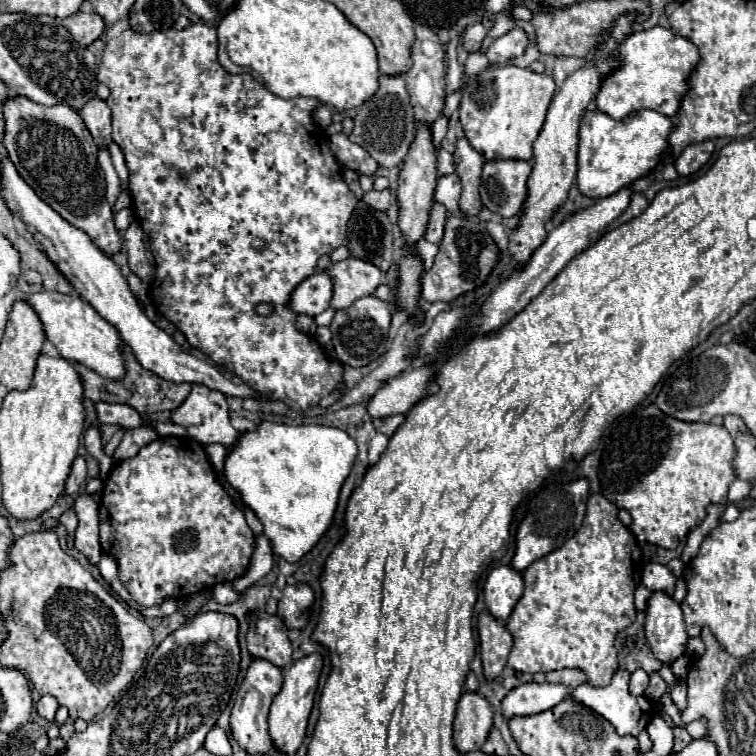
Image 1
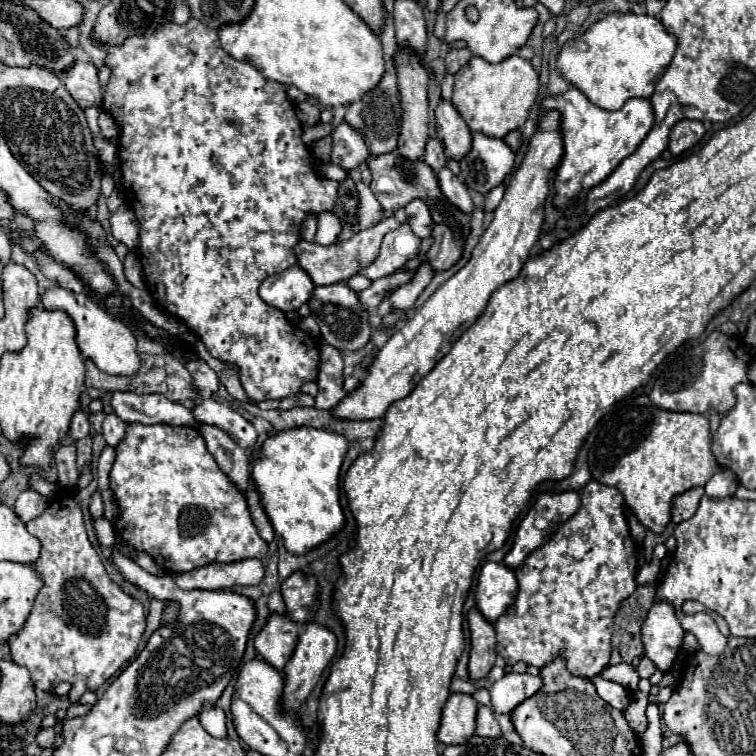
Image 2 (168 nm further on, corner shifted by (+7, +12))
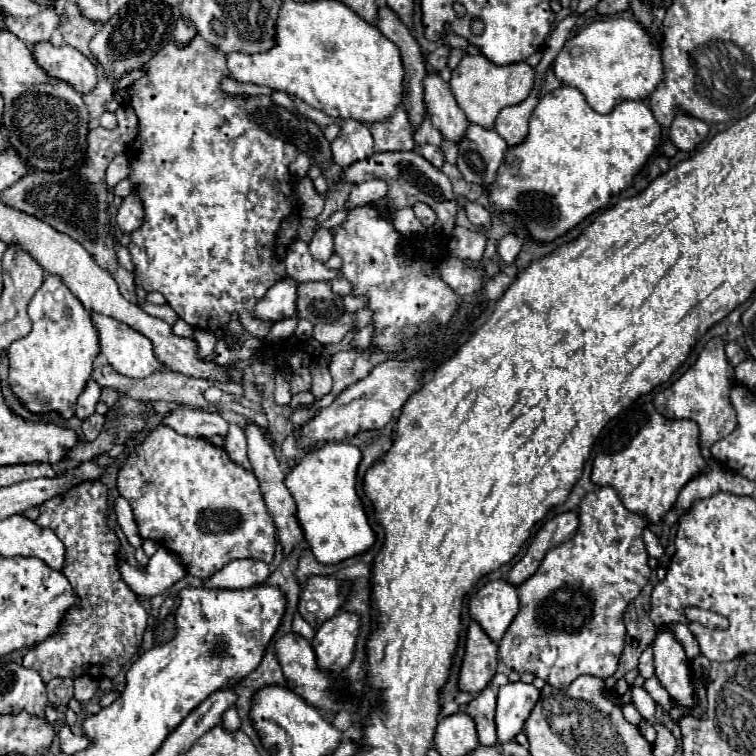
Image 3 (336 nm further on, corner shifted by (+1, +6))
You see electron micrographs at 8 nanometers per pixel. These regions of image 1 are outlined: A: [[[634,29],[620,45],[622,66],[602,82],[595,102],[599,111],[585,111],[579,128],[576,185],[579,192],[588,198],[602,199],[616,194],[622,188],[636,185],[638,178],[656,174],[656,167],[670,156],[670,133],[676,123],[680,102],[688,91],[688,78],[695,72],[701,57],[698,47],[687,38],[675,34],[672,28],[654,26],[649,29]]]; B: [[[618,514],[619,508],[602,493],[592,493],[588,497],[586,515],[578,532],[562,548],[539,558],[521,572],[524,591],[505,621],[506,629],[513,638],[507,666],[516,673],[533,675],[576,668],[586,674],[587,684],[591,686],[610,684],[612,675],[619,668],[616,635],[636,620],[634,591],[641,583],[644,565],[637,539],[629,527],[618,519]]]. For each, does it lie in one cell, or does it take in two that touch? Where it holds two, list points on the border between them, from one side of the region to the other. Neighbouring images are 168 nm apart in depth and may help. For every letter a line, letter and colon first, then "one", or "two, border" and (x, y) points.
A: two, border (599, 111), (601, 110), (615, 119), (621, 119), (638, 109), (649, 108), (675, 120)
B: one

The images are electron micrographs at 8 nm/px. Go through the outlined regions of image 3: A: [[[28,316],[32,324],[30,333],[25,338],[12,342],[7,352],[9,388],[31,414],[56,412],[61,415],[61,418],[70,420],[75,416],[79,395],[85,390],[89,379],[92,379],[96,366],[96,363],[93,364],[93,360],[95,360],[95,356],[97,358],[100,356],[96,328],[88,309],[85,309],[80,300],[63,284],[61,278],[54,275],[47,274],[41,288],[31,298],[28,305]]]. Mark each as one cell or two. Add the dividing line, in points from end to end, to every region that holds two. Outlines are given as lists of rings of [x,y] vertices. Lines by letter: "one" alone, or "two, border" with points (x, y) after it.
A: one

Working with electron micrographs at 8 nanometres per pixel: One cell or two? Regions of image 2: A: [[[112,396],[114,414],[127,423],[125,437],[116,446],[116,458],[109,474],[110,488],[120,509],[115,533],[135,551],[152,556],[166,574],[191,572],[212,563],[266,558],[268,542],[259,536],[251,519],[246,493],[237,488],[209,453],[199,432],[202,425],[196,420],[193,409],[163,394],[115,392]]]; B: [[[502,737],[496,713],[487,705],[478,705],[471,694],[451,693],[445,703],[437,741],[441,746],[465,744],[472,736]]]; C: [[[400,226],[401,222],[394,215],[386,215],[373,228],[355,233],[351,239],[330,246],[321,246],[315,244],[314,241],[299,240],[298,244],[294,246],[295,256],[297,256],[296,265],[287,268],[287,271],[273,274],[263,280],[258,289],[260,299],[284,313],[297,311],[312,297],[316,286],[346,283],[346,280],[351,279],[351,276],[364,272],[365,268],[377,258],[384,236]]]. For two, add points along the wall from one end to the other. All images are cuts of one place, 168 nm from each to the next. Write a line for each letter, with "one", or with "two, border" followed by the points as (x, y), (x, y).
A: two, border (127, 423), (133, 421), (146, 424), (162, 422), (176, 426), (190, 425), (198, 429)
B: two, border (478, 705), (475, 715), (475, 734)
C: two, border (296, 265), (306, 273), (315, 286)

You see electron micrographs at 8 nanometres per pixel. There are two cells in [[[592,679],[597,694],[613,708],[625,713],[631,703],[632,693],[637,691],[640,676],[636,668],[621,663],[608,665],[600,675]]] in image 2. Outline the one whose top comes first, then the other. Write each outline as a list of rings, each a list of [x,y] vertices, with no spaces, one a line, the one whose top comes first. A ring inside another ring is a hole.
[[[626,663],[608,665],[607,668],[602,670],[600,676],[605,678],[605,680],[621,684],[623,688],[627,688],[627,690],[632,693],[637,691],[640,679],[636,668]]]
[[[600,675],[594,676],[592,679],[597,694],[613,708],[625,713],[625,710],[629,707],[629,703],[631,703],[632,692],[629,692],[627,688],[623,688],[621,684],[617,684],[617,682],[605,680]]]

